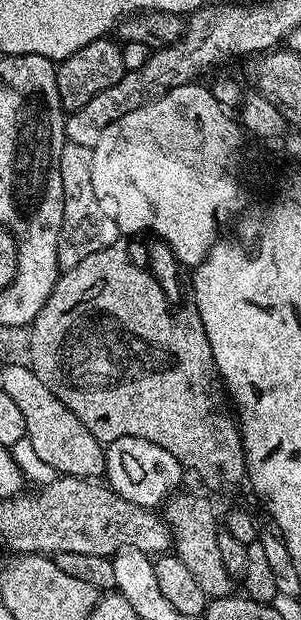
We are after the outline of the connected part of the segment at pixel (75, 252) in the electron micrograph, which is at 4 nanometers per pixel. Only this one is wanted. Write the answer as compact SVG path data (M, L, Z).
M67 142L60 152L60 184L64 184L64 220L62 234L58 238L59 271L76 268L76 264L80 264L84 256L92 256L92 252L100 252L100 248L108 248L120 238L117 222L108 213L102 199L96 196L96 188L92 188L93 155L91 147L71 142Z

